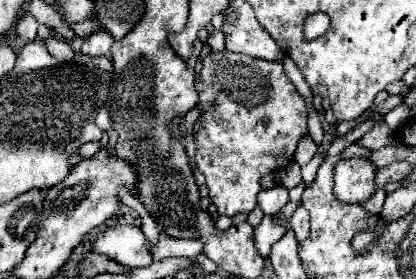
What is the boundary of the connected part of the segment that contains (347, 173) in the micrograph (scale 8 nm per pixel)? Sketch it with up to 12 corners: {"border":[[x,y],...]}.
{"border":[[368,158],[334,166],[334,194],[362,204],[374,192],[374,164]]}

